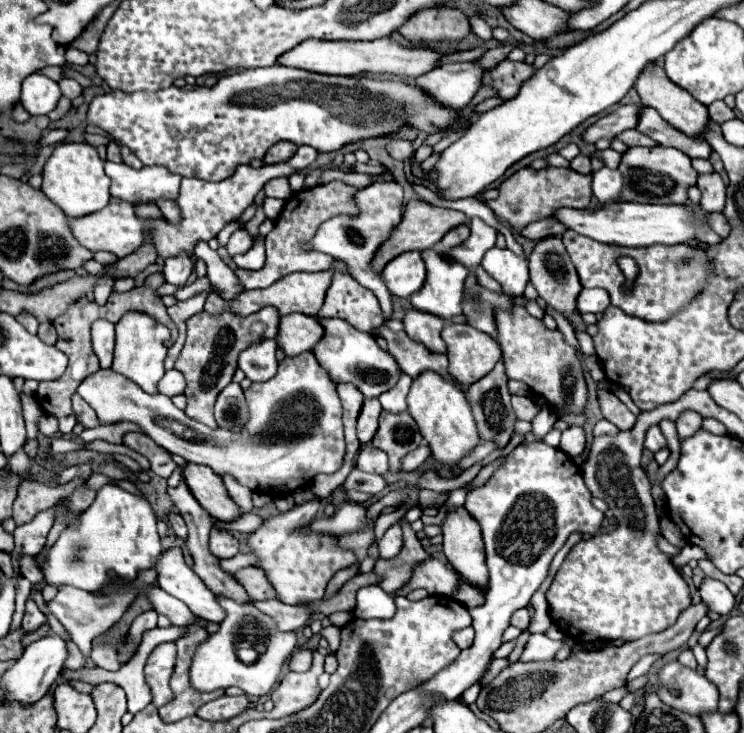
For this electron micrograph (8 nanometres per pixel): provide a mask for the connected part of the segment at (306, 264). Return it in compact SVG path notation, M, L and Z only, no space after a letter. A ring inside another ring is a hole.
M330 182L330 184L320 184L314 188L304 188L300 192L294 192L292 198L286 200L284 210L280 212L274 230L266 236L266 264L264 268L256 272L248 272L238 268L236 274L240 282L244 284L244 290L254 290L254 288L268 288L274 284L274 280L290 274L290 272L320 272L324 268L332 266L332 256L324 256L322 252L312 252L304 250L302 244L312 240L312 236L318 230L318 224L336 216L336 214L354 214L356 206L352 202L352 196L356 194L356 188L346 186L342 182Z

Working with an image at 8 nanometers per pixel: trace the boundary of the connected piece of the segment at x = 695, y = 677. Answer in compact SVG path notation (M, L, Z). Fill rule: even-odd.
M678 662L666 664L660 674L658 696L664 704L680 708L692 716L704 716L718 710L718 690L706 680L706 676L690 670Z

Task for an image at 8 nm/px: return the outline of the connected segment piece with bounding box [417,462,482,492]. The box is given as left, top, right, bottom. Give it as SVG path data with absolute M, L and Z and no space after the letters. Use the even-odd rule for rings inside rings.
M478 462L461 475L448 479L440 477L434 469L427 469L420 475L417 486L420 489L429 489L437 492L453 491L471 482L481 468L481 462Z

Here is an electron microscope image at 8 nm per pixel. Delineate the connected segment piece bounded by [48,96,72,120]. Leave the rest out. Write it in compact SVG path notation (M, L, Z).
M62 96L62 98L58 100L58 104L56 104L56 108L48 114L48 116L50 116L50 120L60 120L62 116L66 116L66 114L68 114L68 110L70 110L70 106L72 106L72 104L70 104L70 100L68 100L66 96Z

